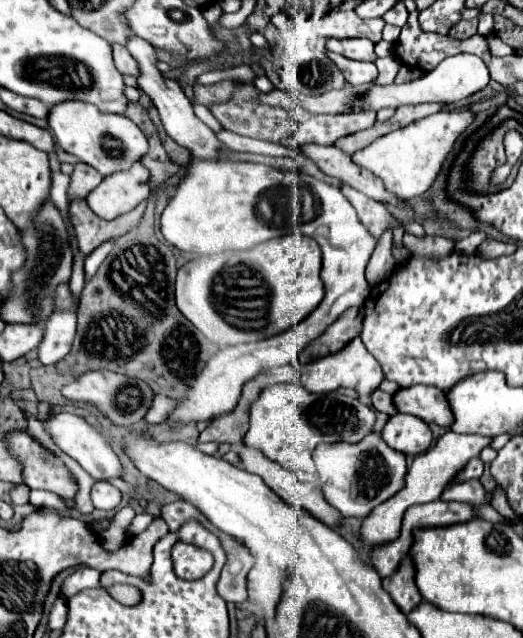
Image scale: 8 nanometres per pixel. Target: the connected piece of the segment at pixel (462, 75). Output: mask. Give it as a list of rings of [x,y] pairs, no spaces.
[[[456,54],[452,58],[446,58],[444,62],[440,62],[440,66],[432,72],[426,72],[426,76],[422,76],[420,80],[408,82],[408,84],[390,84],[390,86],[376,86],[376,90],[372,90],[372,98],[368,98],[368,102],[372,102],[372,106],[376,106],[376,112],[380,108],[398,108],[404,104],[422,104],[422,102],[440,102],[440,104],[452,104],[458,100],[464,100],[480,90],[486,88],[486,84],[490,82],[490,74],[484,62],[480,62],[478,56],[472,54]]]

